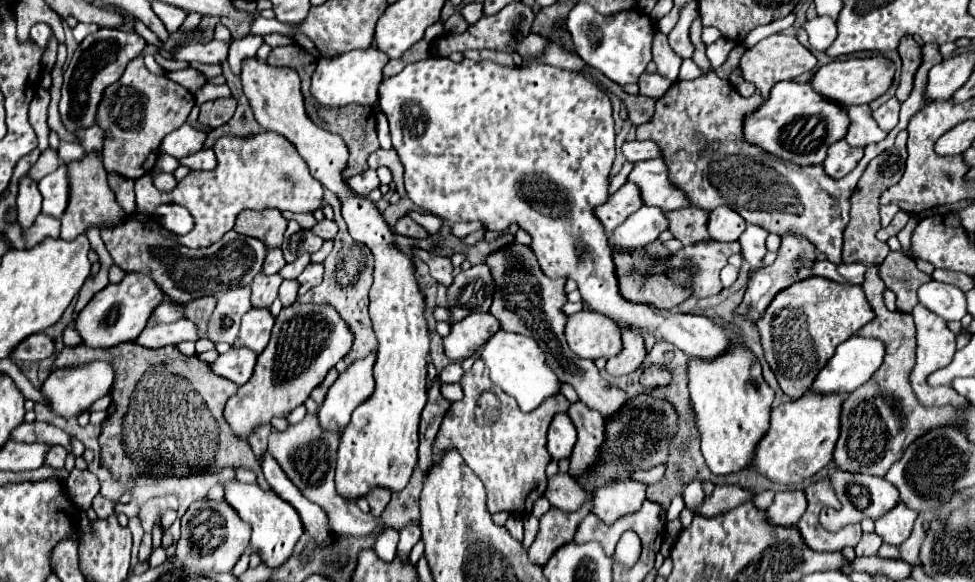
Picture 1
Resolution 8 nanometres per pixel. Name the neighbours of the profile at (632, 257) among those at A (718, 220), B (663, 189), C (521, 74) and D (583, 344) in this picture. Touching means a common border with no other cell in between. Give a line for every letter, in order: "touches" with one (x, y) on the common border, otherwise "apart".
A: apart
B: apart
C: touches (627, 298)
D: apart

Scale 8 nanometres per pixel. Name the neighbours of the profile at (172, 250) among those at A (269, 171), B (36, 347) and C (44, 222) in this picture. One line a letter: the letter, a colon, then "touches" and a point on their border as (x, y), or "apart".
A: touches (201, 247)
B: apart
C: apart

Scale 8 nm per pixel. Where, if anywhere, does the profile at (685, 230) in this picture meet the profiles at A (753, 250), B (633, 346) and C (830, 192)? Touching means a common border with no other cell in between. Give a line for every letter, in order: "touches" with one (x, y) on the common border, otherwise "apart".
A: apart
B: apart
C: touches (699, 208)

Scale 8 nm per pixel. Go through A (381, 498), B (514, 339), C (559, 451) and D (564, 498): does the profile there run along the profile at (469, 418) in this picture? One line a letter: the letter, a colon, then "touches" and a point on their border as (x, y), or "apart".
A: apart
B: touches (509, 394)
C: touches (547, 431)
D: touches (546, 486)

